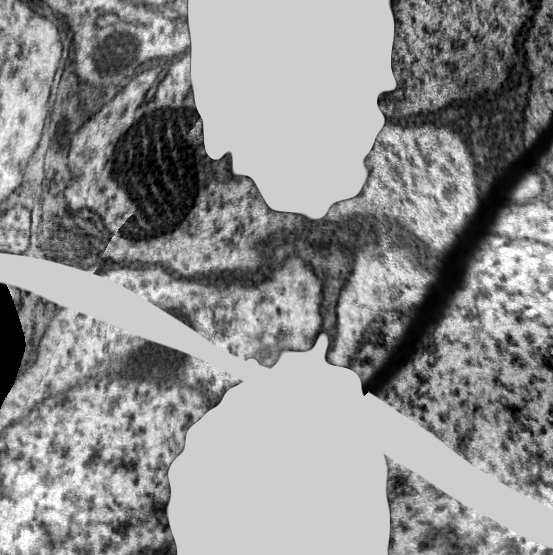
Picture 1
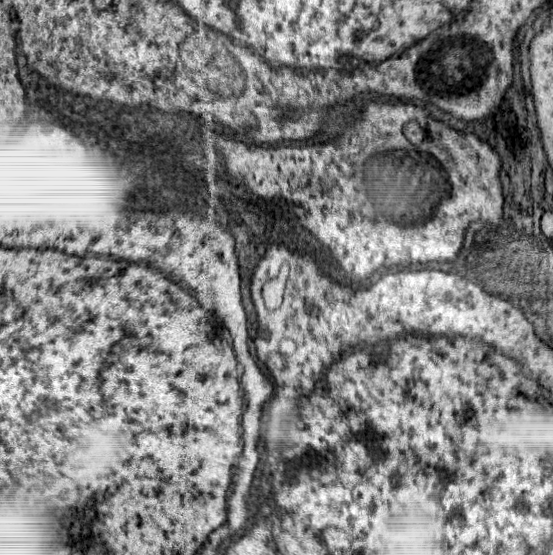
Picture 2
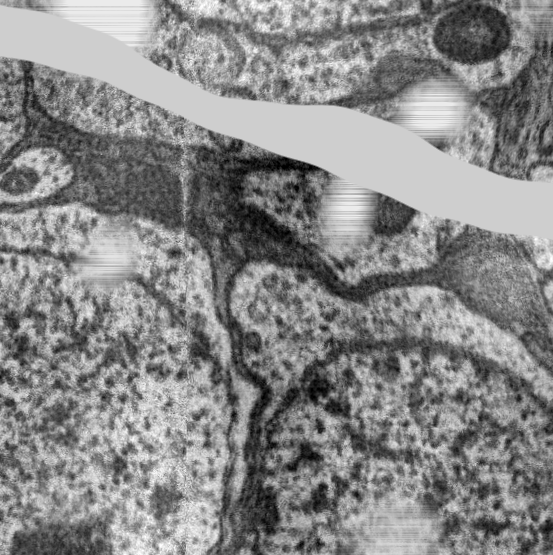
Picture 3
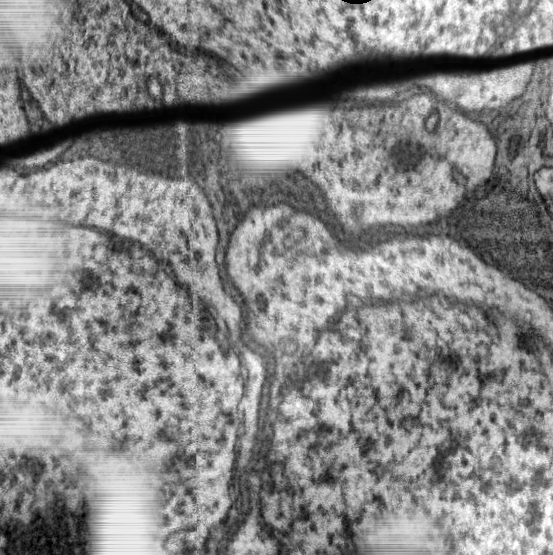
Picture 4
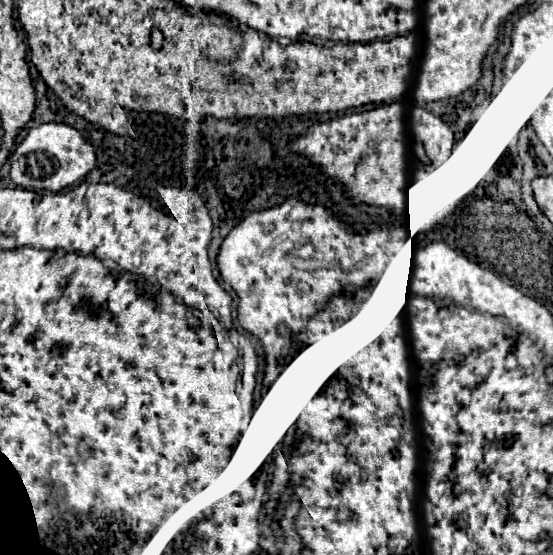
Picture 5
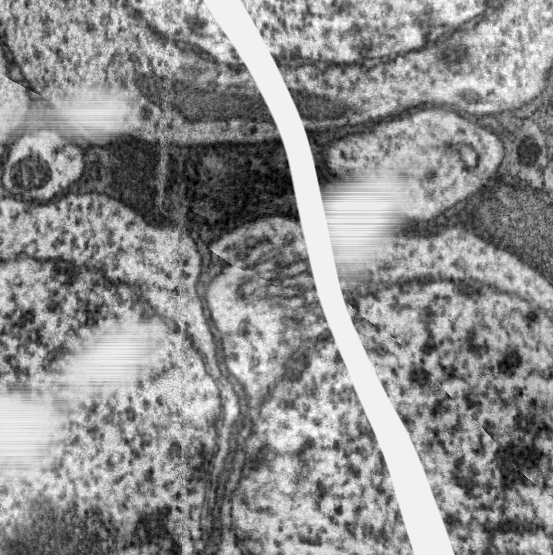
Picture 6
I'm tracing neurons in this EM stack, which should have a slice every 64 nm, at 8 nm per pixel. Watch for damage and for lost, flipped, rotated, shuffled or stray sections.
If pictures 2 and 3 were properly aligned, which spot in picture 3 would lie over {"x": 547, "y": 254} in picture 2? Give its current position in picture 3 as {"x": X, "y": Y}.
{"x": 521, "y": 265}

